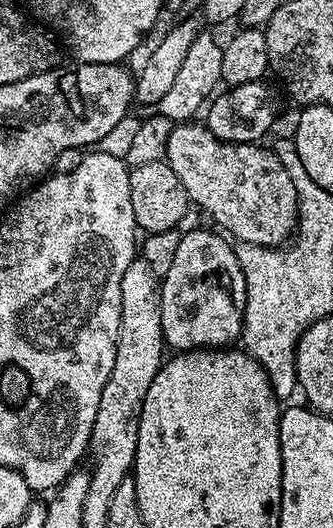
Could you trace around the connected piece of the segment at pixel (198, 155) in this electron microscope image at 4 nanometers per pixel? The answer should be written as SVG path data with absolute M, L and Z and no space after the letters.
M191 120L173 125L165 146L164 158L174 176L182 180L182 188L186 188L189 203L196 205L197 202L217 222L215 225L225 235L231 236L237 243L283 246L293 237L296 229L298 195L278 156L271 148L263 150L262 147L263 145L251 142L223 142L208 131L207 125Z

